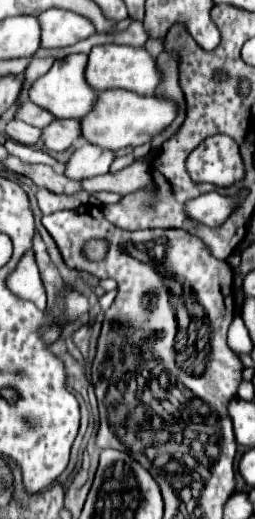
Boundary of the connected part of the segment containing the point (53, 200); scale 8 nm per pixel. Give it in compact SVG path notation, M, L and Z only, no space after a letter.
M36 189L36 201L42 213L54 213L60 209L76 209L80 205L88 203L88 193L86 191L78 191L72 195L60 195L60 193L52 193L48 189Z

